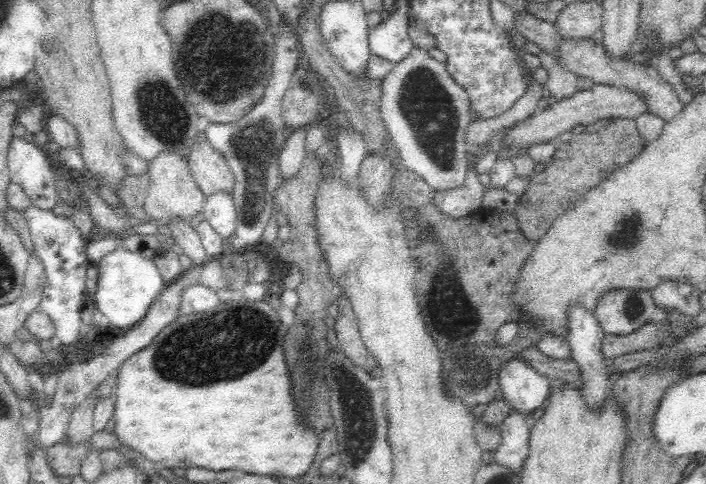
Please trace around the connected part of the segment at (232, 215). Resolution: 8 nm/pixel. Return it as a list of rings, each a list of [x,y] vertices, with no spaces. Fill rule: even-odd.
[[[232,193],[214,194],[205,200],[202,214],[204,214],[207,223],[224,241],[235,233],[237,216],[233,206]]]

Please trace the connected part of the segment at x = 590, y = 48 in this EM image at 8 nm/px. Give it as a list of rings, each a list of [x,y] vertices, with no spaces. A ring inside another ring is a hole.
[[[584,38],[584,40],[578,40],[578,42],[560,39],[558,56],[555,58],[566,70],[576,73],[580,78],[589,79],[591,84],[617,86],[633,92],[643,100],[645,112],[654,114],[655,117],[662,119],[664,123],[673,122],[678,114],[684,110],[685,104],[678,97],[678,93],[674,91],[668,81],[660,76],[656,67],[611,58],[605,53],[603,46],[601,44],[594,45],[591,38]]]

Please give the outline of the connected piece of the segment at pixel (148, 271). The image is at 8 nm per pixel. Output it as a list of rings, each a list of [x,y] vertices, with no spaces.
[[[118,244],[106,254],[96,267],[97,285],[93,302],[95,310],[102,314],[103,321],[114,328],[132,328],[146,316],[156,297],[164,290],[166,283],[153,260],[145,259],[143,253],[125,249]]]

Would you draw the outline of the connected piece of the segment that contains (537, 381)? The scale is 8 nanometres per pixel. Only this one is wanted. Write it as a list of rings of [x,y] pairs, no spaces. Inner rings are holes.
[[[520,355],[499,366],[497,379],[506,402],[524,415],[534,409],[543,408],[544,400],[550,392],[551,380],[538,373]]]

